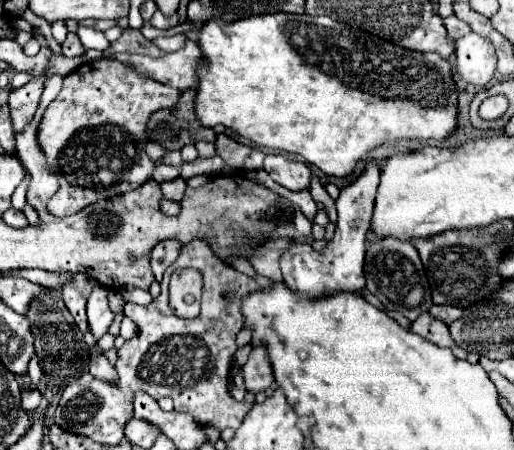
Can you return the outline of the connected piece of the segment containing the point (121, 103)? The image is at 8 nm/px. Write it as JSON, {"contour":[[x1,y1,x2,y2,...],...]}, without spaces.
{"contour":[[103,57,97,61,87,61,75,71,71,71,63,79,61,93,53,99,53,103,45,109,37,141,47,155,47,161,67,161,67,167,59,175,63,185,61,189,49,199,47,211,57,217,67,217,79,213,87,205,99,199,111,199,115,195,123,195,131,189,137,189,143,181,153,177,155,161,149,159,145,153,147,145,147,121,151,113,159,109,173,109,179,103,181,91,169,85,163,85,151,77,143,77,131,69,131,65,121,63,111,57]]}

